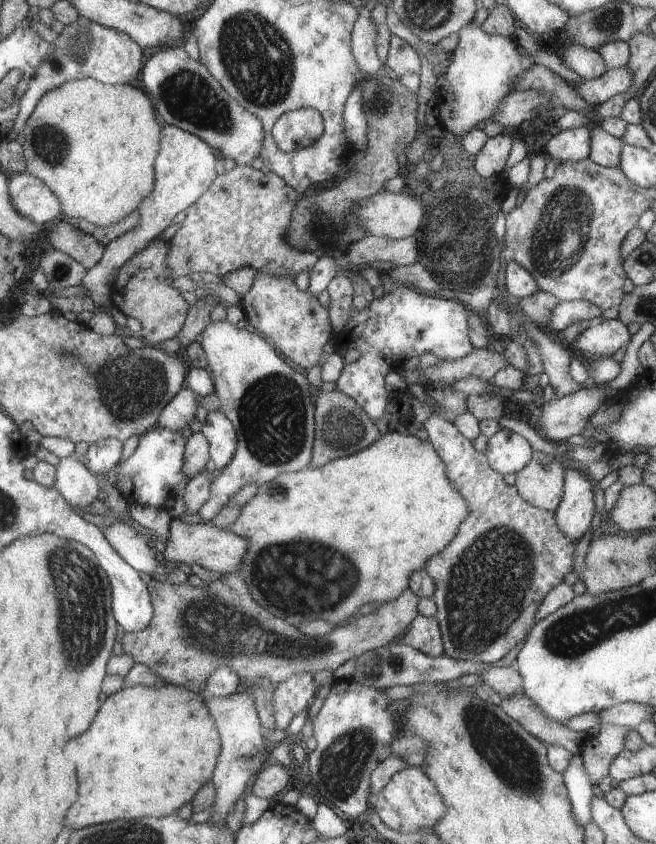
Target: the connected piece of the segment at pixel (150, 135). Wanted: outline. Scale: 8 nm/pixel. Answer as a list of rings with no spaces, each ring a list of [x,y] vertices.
[[[88,77],[87,79],[65,82],[54,90],[49,90],[38,102],[36,108],[25,122],[25,129],[20,138],[26,159],[26,173],[32,173],[35,177],[43,180],[52,191],[60,198],[62,203],[62,214],[67,220],[82,219],[90,221],[99,227],[108,227],[120,223],[128,215],[137,210],[142,202],[153,192],[156,184],[156,160],[158,150],[161,150],[160,124],[156,122],[156,112],[152,101],[142,90],[136,90],[130,83],[121,85],[107,85],[101,81]]]

